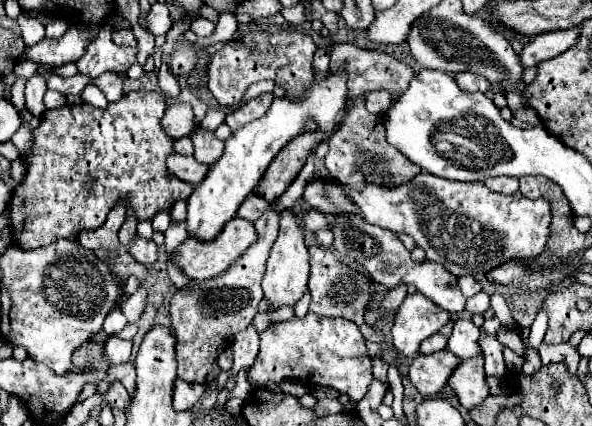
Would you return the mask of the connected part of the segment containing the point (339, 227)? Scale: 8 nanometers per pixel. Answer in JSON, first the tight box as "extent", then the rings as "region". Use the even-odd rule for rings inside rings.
{"extent":[329,214,465,314],"region":[[[337,214],[329,220],[329,230],[335,234],[333,248],[335,252],[349,256],[349,260],[361,264],[375,282],[383,284],[387,290],[397,286],[415,286],[423,296],[433,300],[437,306],[445,308],[451,314],[459,314],[465,310],[465,296],[459,288],[455,288],[455,276],[447,272],[441,264],[431,260],[415,262],[409,256],[409,250],[397,238],[395,232],[369,224],[361,214]],[[441,288],[441,294],[439,294]]]}

